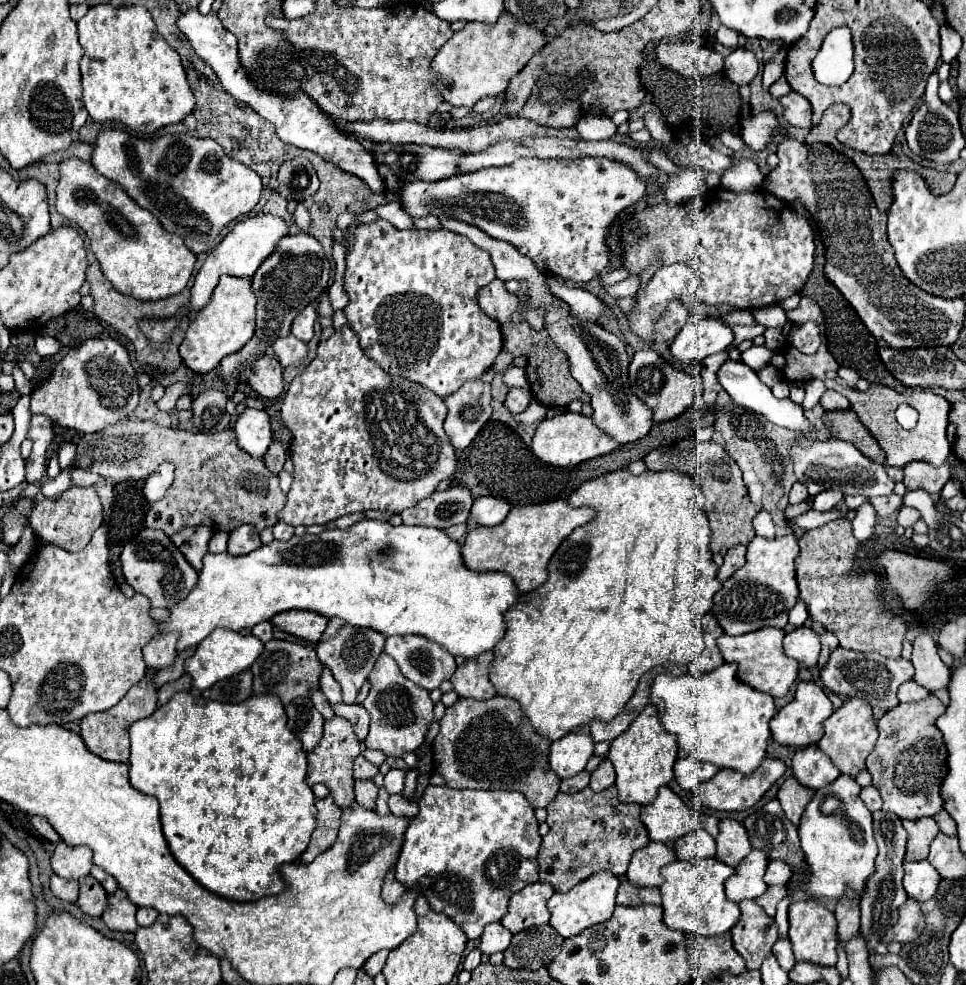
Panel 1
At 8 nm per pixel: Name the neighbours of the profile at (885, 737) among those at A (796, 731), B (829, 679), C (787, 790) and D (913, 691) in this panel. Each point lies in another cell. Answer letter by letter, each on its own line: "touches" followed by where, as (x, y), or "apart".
A: apart
B: touches (889, 710)
C: apart
D: touches (916, 700)

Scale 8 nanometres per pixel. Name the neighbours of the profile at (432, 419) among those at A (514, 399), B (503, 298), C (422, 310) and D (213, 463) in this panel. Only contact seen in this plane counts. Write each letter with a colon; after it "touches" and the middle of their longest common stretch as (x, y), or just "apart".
A: apart
B: apart
C: touches (385, 371)
D: touches (281, 508)

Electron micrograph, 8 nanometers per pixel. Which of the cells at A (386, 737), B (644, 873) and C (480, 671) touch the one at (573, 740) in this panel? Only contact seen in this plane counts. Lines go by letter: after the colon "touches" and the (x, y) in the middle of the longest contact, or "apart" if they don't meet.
A: apart
B: apart
C: apart

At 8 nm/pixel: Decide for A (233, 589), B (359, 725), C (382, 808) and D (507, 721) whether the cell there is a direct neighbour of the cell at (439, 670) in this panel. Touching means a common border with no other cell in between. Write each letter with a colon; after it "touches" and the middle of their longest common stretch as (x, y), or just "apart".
A: touches (427, 639)
B: apart
C: apart
D: apart

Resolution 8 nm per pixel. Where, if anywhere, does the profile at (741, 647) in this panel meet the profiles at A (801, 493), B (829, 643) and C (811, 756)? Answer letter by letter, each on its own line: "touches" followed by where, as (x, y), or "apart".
A: apart
B: apart
C: apart

